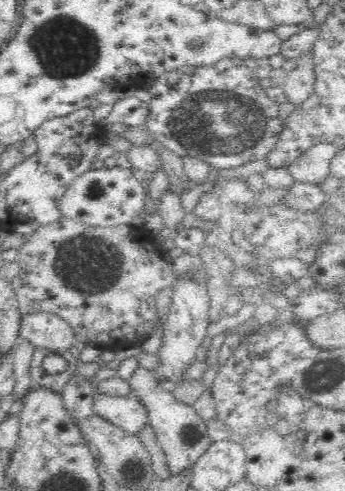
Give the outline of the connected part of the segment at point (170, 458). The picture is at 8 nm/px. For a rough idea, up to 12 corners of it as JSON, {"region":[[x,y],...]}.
{"region":[[152,370],[129,382],[169,472],[191,469],[217,426],[179,402]]}

